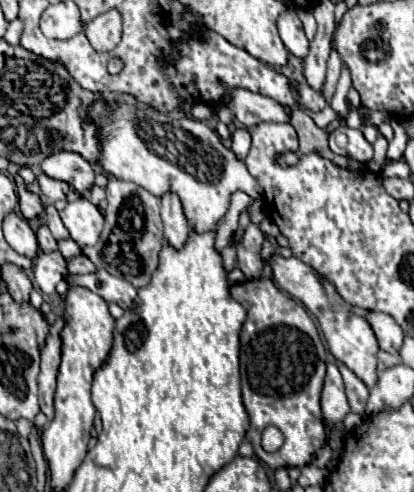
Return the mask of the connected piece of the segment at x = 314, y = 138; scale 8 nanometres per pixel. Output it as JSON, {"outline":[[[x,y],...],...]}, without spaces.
{"outline":[[[296,107],[296,111],[288,111],[290,115],[290,123],[294,125],[298,139],[300,139],[300,153],[320,153],[322,157],[330,159],[332,163],[336,163],[338,167],[348,167],[348,157],[340,157],[336,153],[332,153],[332,149],[328,147],[328,133],[320,127],[316,127],[316,123],[310,117],[310,109],[304,107]]]}

